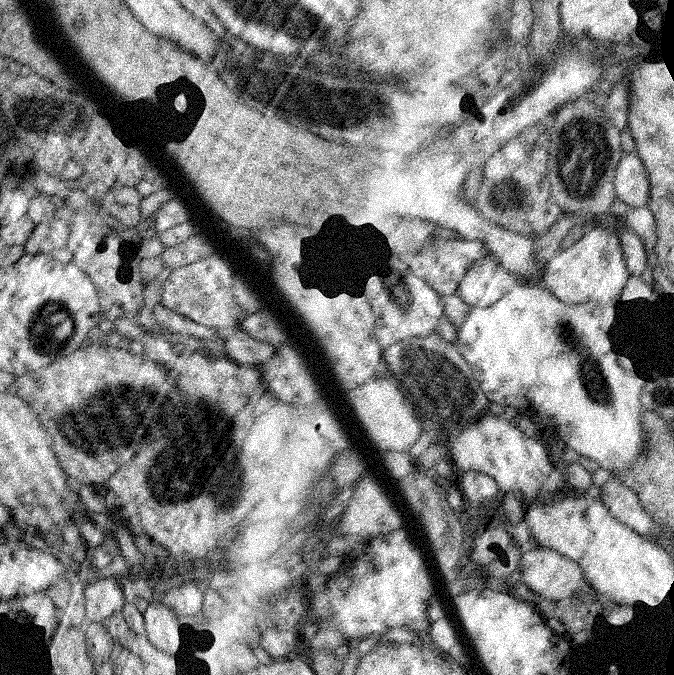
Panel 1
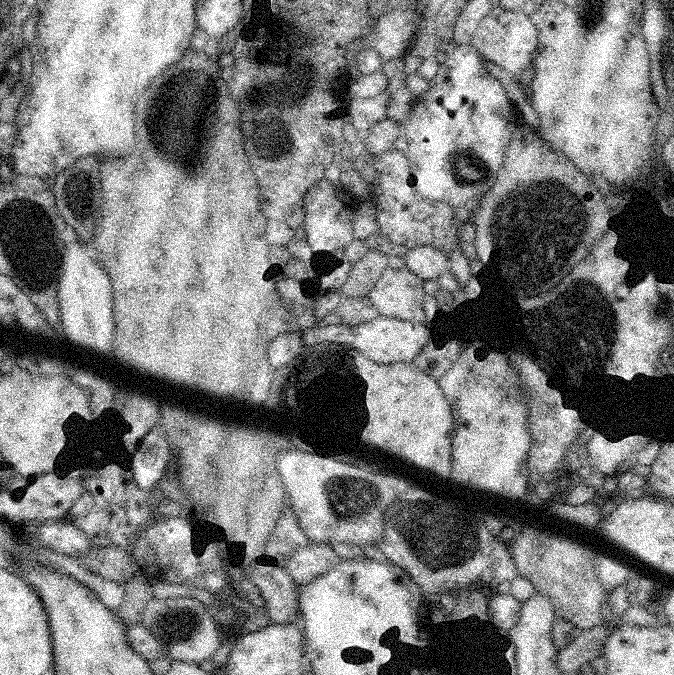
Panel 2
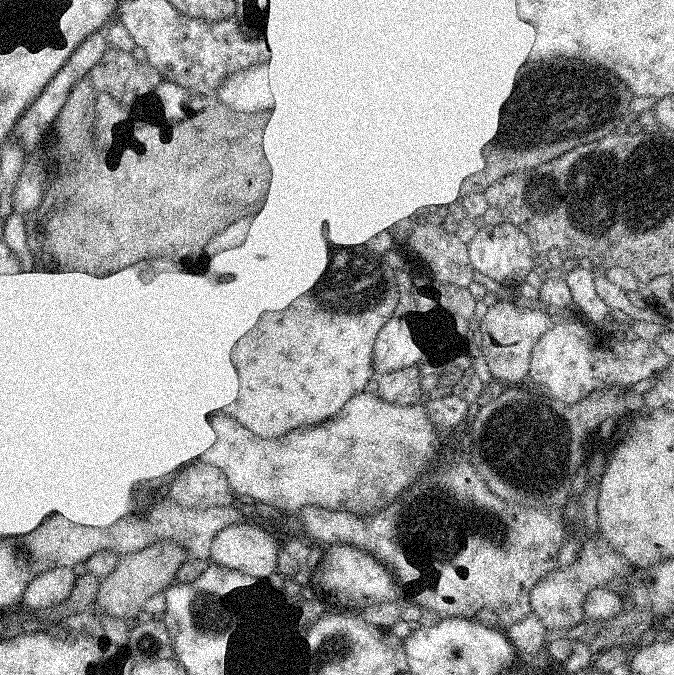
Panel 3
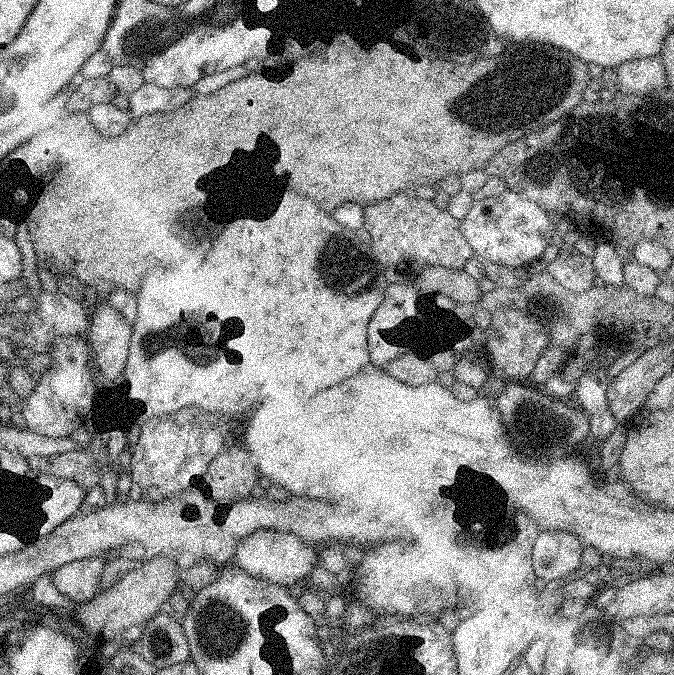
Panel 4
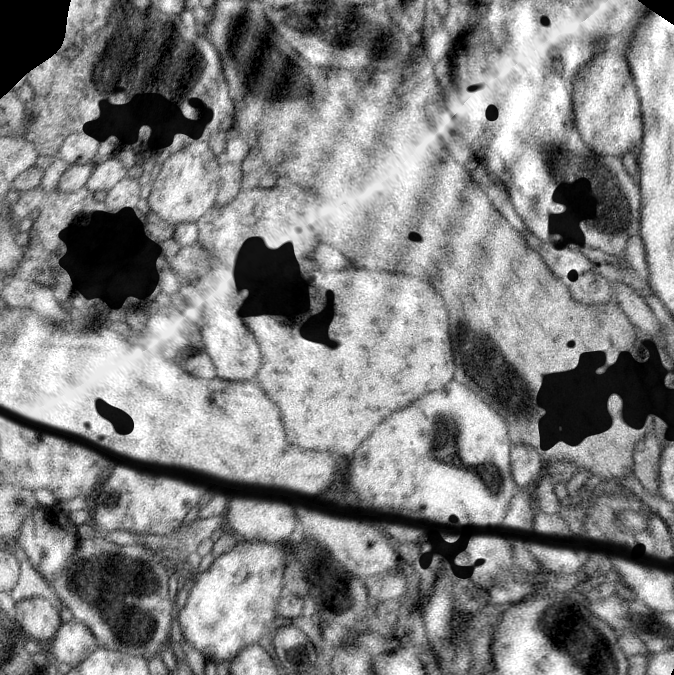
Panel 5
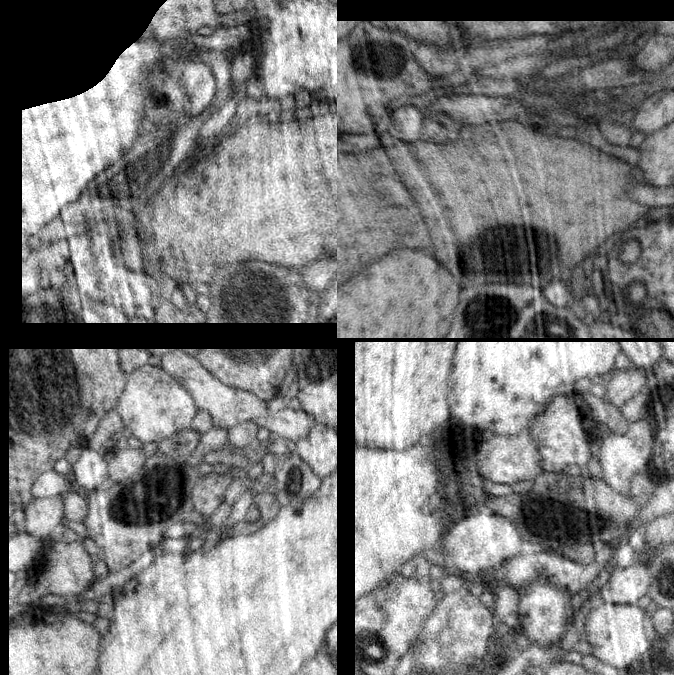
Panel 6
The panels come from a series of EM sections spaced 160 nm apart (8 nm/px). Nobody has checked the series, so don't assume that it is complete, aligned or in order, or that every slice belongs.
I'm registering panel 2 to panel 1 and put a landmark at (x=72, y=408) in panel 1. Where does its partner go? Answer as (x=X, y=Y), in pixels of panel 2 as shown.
(x=540, y=210)

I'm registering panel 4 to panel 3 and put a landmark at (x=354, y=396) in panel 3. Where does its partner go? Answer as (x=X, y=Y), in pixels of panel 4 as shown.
(x=359, y=368)

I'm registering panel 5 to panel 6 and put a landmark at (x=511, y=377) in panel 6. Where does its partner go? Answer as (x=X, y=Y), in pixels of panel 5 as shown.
(x=403, y=472)

